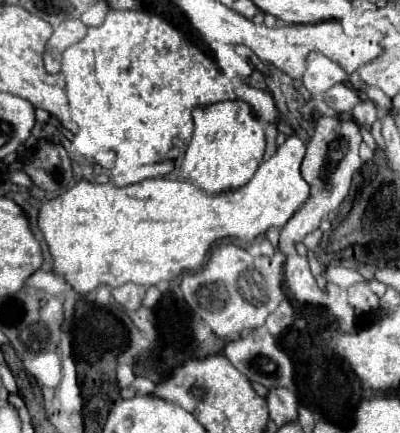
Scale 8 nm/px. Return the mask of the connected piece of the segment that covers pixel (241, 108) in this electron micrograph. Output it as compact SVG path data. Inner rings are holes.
M227 99L205 105L203 109L193 111L195 131L189 141L183 159L183 177L197 183L207 193L219 193L225 189L245 185L265 153L265 129L263 123L253 113L251 105L243 99Z

